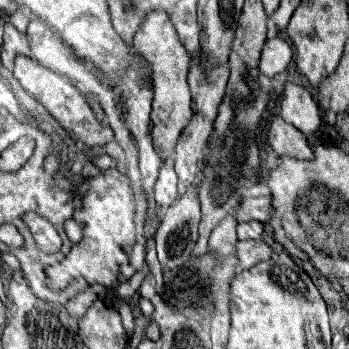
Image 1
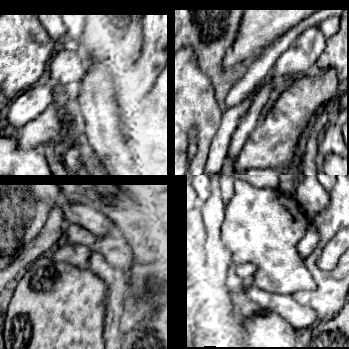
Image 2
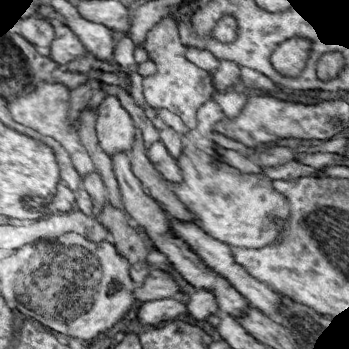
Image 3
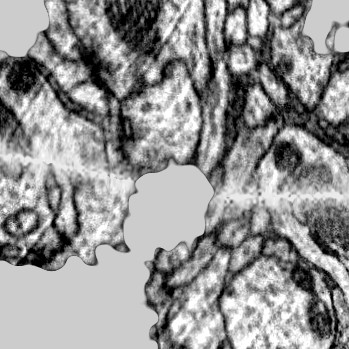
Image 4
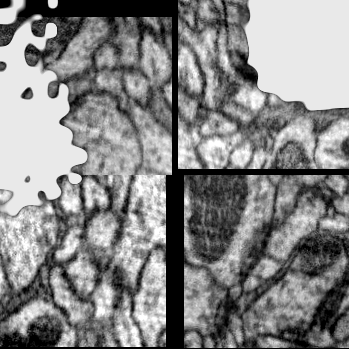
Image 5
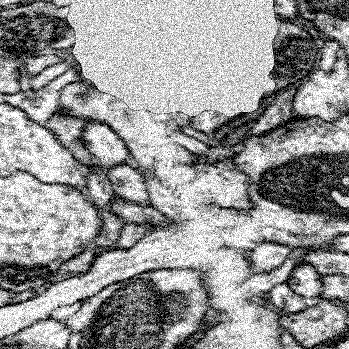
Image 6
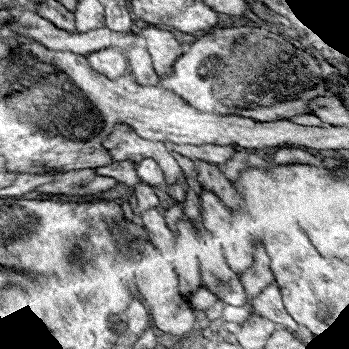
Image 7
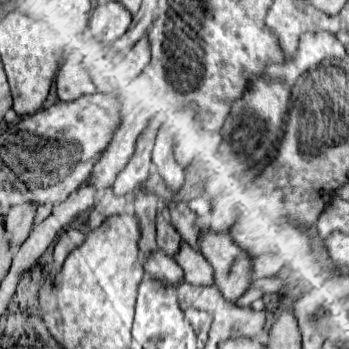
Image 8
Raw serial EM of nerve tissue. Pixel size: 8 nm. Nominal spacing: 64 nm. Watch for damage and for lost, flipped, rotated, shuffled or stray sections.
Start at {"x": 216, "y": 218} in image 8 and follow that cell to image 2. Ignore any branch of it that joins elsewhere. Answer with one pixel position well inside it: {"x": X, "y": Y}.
{"x": 201, "y": 183}

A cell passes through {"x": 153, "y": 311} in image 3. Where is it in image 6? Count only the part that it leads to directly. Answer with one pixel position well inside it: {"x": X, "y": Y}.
{"x": 259, "y": 284}

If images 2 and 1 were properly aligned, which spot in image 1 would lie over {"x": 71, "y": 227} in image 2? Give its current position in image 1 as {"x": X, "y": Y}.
{"x": 255, "y": 222}

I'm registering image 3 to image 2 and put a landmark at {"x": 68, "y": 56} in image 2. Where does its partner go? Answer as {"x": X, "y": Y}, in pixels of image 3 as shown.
{"x": 207, "y": 317}

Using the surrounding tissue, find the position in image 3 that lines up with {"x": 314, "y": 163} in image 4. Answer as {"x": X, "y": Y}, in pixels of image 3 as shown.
{"x": 98, "y": 310}

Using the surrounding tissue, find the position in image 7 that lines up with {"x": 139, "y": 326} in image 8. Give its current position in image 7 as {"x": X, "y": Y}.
{"x": 312, "y": 256}

